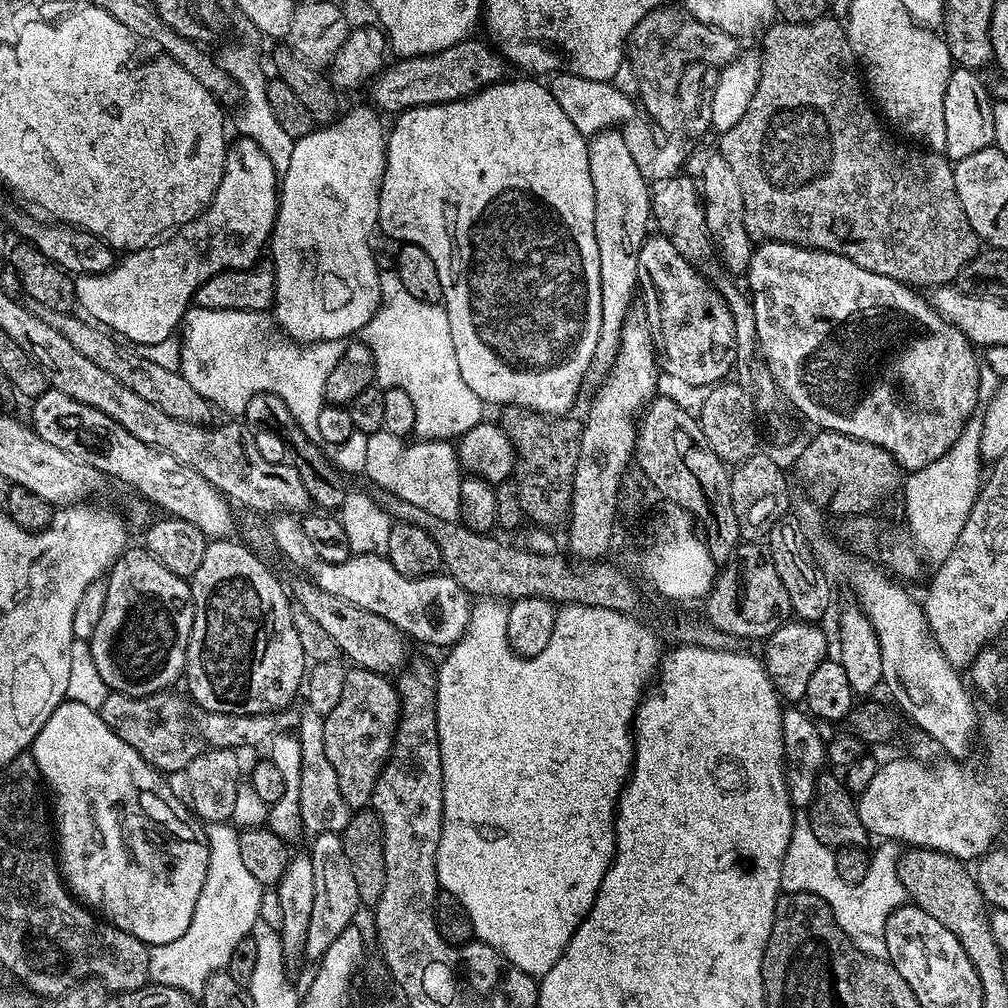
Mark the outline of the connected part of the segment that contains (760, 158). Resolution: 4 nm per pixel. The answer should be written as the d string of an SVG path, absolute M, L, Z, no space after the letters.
M825 18L818 22L810 22L809 24L785 24L776 22L771 25L763 33L764 36L764 56L760 60L760 77L758 78L758 86L754 90L754 98L750 98L750 106L746 110L746 114L742 114L742 119L738 121L738 126L734 126L729 132L723 133L719 137L720 148L719 155L726 158L726 162L730 162L730 166L734 169L734 175L738 177L738 186L742 186L742 198L744 199L744 225L748 231L748 235L753 241L763 242L766 240L781 240L787 244L800 244L803 248L817 248L819 252L833 252L834 254L842 254L846 258L850 258L854 262L858 262L866 270L870 270L874 274L882 274L886 278L894 278L898 282L909 286L917 286L919 289L933 289L937 286L948 286L959 277L962 269L981 251L982 241L976 235L975 230L970 226L970 222L966 218L966 210L962 210L962 202L958 202L958 190L954 186L954 174L952 173L953 165L947 156L931 150L921 150L916 146L909 146L907 143L899 144L890 133L887 132L885 121L878 115L877 109L874 107L873 101L870 99L869 93L866 91L865 81L862 79L861 69L858 67L858 57L854 54L854 50L848 41L848 30L843 23L840 24L833 18Z

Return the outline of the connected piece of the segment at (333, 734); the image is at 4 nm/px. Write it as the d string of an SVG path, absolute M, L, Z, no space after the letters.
M349 667L338 706L323 717L326 758L338 774L338 786L348 807L364 810L371 805L372 791L380 771L392 755L392 741L400 721L400 696L389 677L379 676L370 669Z

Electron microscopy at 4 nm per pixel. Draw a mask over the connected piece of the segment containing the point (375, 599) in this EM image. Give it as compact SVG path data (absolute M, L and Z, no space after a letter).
M352 554L345 561L337 564L317 563L311 569L314 584L337 598L360 607L370 614L381 615L387 622L393 623L398 630L413 641L421 640L424 644L437 644L438 647L447 649L457 644L468 629L468 619L472 616L474 607L469 593L455 581L455 578L447 574L433 574L431 576L407 576L398 574L394 566L380 554Z

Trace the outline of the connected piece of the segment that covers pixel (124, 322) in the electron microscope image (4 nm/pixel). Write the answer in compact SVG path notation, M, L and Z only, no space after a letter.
M237 135L235 139L236 141L233 139L227 145L221 184L208 207L196 219L181 227L175 234L117 259L108 272L75 277L76 302L79 311L89 321L103 326L132 346L160 344L171 336L173 339L174 333L181 327L184 313L193 303L196 292L210 277L219 272L239 272L261 263L263 256L260 255L263 252L265 255L272 239L272 226L276 223L278 175L256 142L242 135Z

